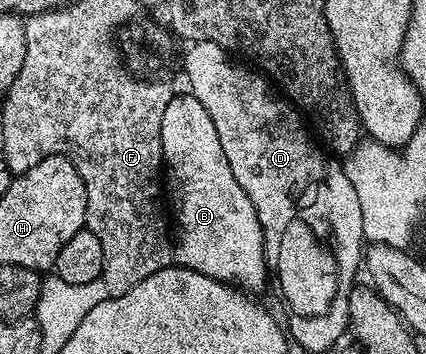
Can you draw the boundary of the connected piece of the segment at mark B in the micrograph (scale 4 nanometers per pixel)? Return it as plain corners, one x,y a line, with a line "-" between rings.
191,92
183,93
172,97
170,104
166,104
166,116
162,116
162,152
167,181
168,178
172,181
170,210
176,213
172,248
175,265
202,272
202,276
229,283
245,292
256,292
252,290
262,289
264,281
270,278
258,212
254,212
250,196
242,192
242,184
238,184
234,172
230,172
230,160
226,160
226,152
222,152
222,140
218,140
218,131
214,128
214,120
210,120
210,112
202,108

